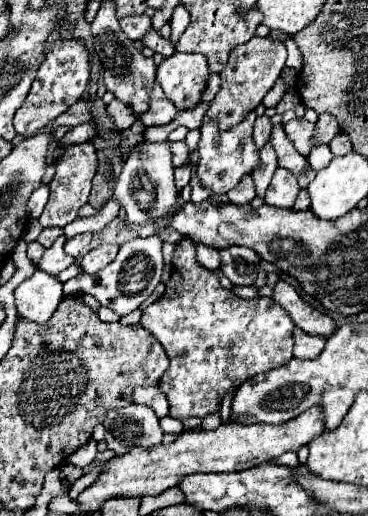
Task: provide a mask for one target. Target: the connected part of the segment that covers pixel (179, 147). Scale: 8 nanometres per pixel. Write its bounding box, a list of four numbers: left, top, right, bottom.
[167,142,187,166]

